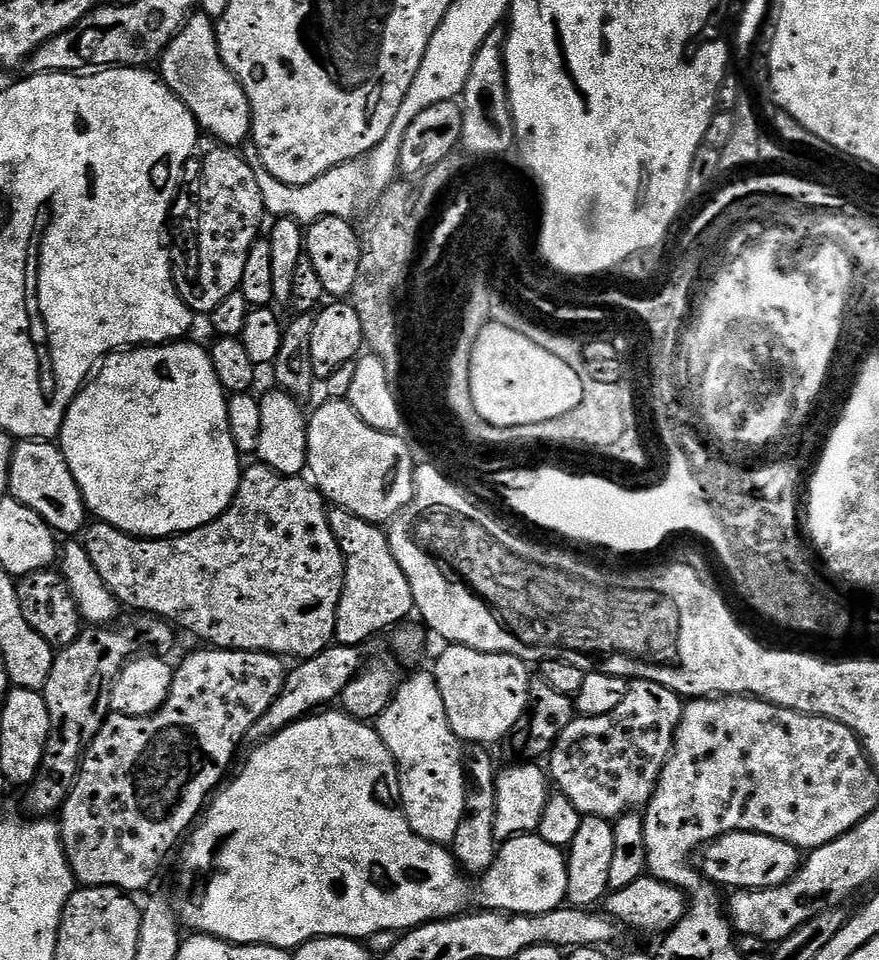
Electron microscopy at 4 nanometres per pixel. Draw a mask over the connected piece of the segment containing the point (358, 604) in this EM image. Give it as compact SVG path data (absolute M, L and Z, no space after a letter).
M335 506L328 508L328 521L330 530L344 555L344 589L336 611L334 640L337 645L345 648L364 646L371 636L376 636L379 632L384 631L387 633L389 630L403 625L411 617L408 615L413 615L414 605L410 582L406 582L406 574L402 574L402 566L398 566L398 562L390 550L387 531L381 525L366 522L366 518L358 518L358 514L350 514L350 510L342 510Z

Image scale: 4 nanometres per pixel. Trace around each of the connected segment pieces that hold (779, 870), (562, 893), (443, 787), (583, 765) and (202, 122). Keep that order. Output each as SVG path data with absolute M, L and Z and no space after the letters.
M731 832L704 845L698 856L698 867L704 877L721 889L751 890L782 886L802 863L801 849L790 842L770 838L757 832Z
M538 834L515 836L513 840L503 841L496 853L496 860L479 877L480 885L476 896L480 899L479 907L493 912L517 912L518 914L542 914L561 907L566 900L566 878L568 866L566 856L561 849L550 846Z
M431 671L416 672L413 676L408 676L399 681L396 695L392 697L392 701L386 706L386 710L382 710L382 714L376 717L374 727L377 734L382 738L382 742L386 746L386 750L390 750L392 762L396 766L396 771L400 773L400 803L404 809L404 816L408 819L408 824L414 830L414 834L418 834L423 840L429 840L432 844L451 845L454 834L458 834L458 822L462 822L464 817L464 807L466 806L466 786L464 785L464 752L462 751L462 741L454 734L454 730L450 726L450 718L446 718L446 705L442 702L442 690L438 690L438 682L435 675Z
M631 681L626 698L617 708L610 710L610 714L577 715L570 726L562 730L546 760L551 783L560 787L557 788L559 795L574 802L574 810L578 810L581 817L597 816L614 822L619 816L643 809L652 801L656 783L660 781L662 770L672 756L672 743L676 740L684 706L685 701L677 692L658 682Z
M193 14L182 26L182 30L166 46L158 61L158 75L177 98L194 114L197 124L205 133L213 136L213 141L224 146L240 146L251 137L252 111L246 98L246 90L238 82L236 75L229 70L220 57L220 47L216 41L216 25L213 17Z

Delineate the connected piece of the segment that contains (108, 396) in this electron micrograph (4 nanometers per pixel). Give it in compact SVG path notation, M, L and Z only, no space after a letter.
M173 342L155 346L137 346L104 357L98 371L80 389L74 402L66 410L66 418L60 427L58 447L70 466L70 474L74 474L74 482L78 482L80 493L89 513L97 521L114 526L119 532L125 532L145 540L166 540L170 536L180 536L184 532L198 530L202 526L214 522L230 507L240 485L242 456L237 452L234 438L230 434L228 396L218 382L218 374L214 374L209 349L207 347L199 348L196 344L188 343Z

